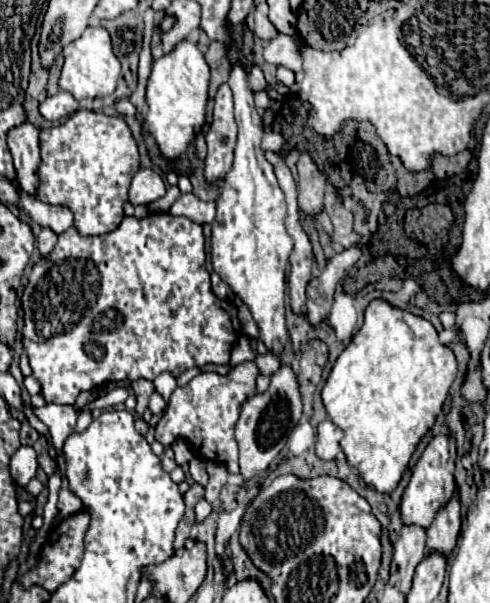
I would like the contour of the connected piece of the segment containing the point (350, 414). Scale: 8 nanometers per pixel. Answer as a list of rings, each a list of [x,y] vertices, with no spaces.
[[[383,298],[371,300],[363,326],[339,354],[323,386],[321,398],[331,420],[317,426],[317,456],[333,460],[343,448],[359,476],[377,492],[389,494],[397,488],[415,446],[441,412],[455,374],[455,354],[439,342],[429,320],[395,308]]]

